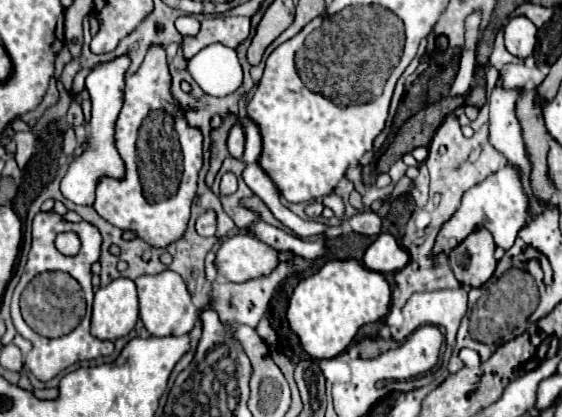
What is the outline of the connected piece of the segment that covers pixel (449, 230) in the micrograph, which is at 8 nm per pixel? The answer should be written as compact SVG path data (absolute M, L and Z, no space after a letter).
M506 165L504 169L492 173L482 183L474 185L470 191L464 193L460 209L456 209L456 213L442 225L440 237L436 237L436 257L440 253L450 253L456 245L460 245L460 241L464 241L464 237L468 237L468 233L472 233L472 229L480 227L492 233L496 247L510 249L514 245L518 229L524 225L526 219L524 211L526 211L526 197L518 179L518 171L516 167Z

